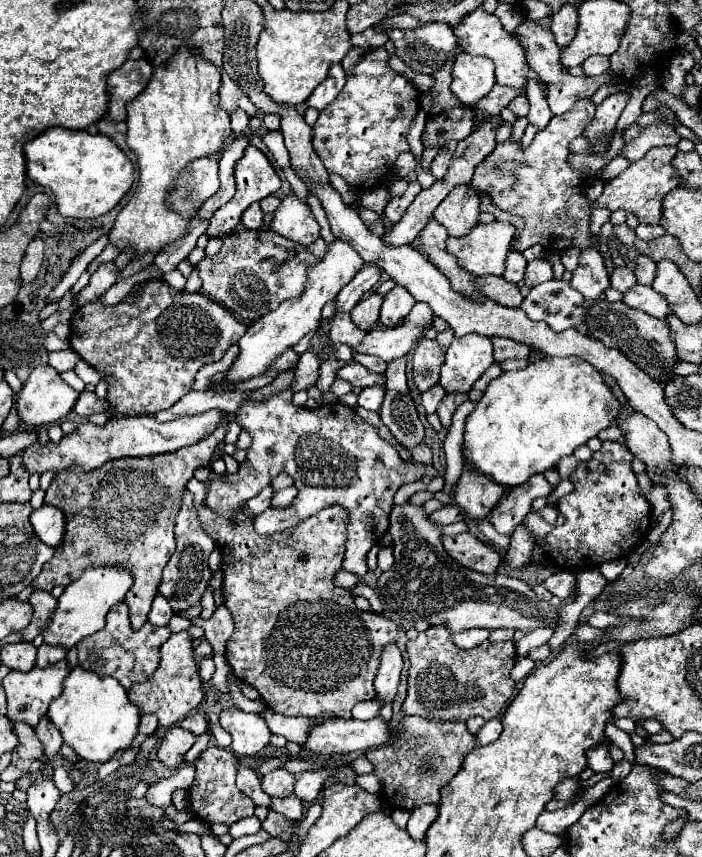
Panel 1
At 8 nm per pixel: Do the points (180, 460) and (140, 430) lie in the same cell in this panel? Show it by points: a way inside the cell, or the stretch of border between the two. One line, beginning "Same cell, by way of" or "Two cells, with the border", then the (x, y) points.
Two cells, with the border (100, 467), (117, 459), (162, 455), (163, 453), (178, 451), (183, 447), (196, 445), (199, 441), (212, 435), (213, 431), (221, 424)

